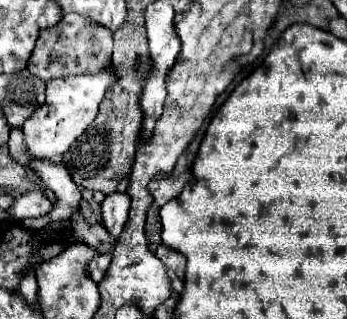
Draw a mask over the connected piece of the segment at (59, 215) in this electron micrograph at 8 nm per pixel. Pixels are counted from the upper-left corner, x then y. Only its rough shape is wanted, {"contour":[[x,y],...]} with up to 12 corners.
{"contour":[[30,158],[26,166],[58,196],[48,218],[22,220],[38,230],[70,220],[82,196],[68,170],[52,160]]}

